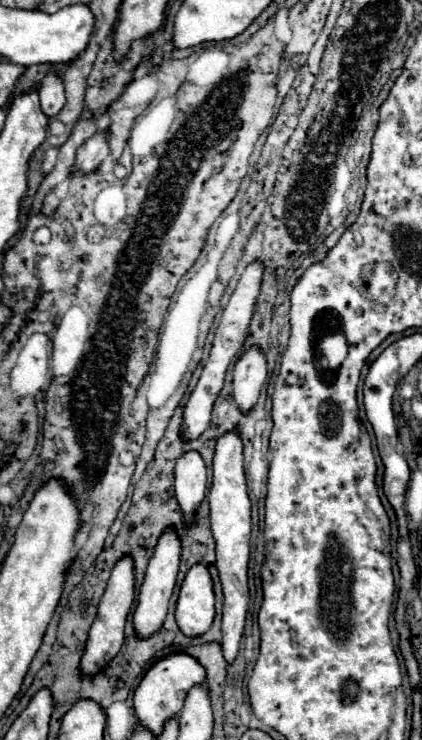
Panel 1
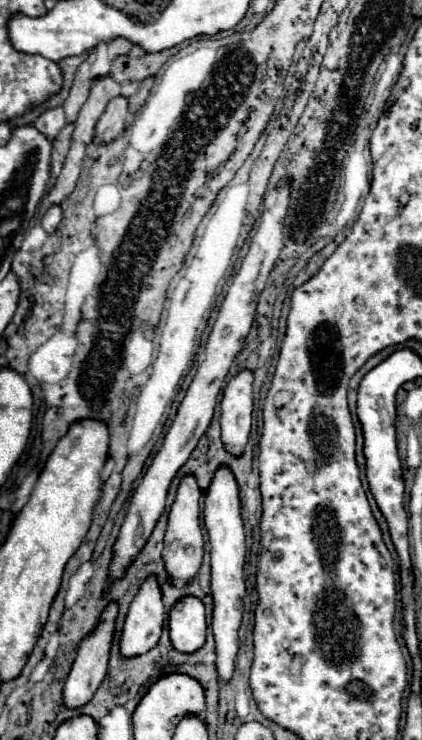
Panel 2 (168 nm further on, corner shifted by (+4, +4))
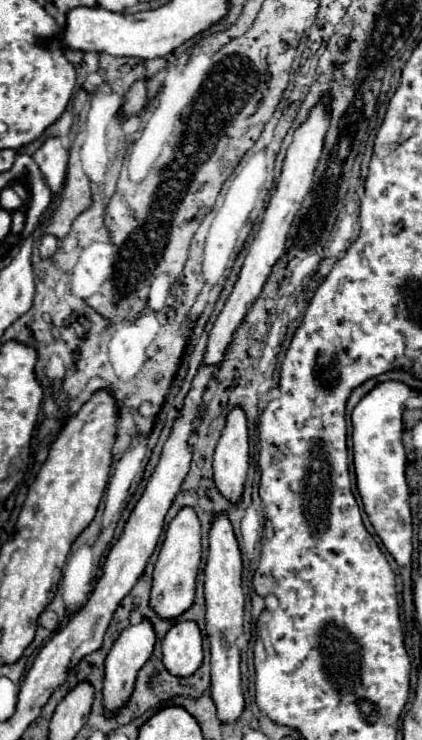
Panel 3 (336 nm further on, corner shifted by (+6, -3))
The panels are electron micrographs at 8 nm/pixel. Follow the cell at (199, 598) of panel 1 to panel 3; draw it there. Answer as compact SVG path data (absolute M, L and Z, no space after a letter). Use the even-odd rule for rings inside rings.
M195 621L175 623L161 643L165 669L177 677L193 675L203 661L201 641L203 637Z

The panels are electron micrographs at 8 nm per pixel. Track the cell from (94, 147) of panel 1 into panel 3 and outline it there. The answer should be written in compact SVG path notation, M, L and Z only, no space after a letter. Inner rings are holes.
M139 79L133 83L133 87L129 89L129 93L125 95L125 101L123 101L123 115L125 117L131 117L135 113L141 113L143 107L145 107L145 99L147 99L147 79Z

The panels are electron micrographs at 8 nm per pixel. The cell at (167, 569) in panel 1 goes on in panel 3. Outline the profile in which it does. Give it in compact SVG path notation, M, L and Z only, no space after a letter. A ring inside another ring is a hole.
M149 621L129 625L119 635L119 639L113 643L113 647L105 659L105 681L103 681L103 707L105 707L107 717L113 717L129 701L129 697L133 693L135 677L137 677L139 669L145 665L145 661L151 657L153 647L155 647L155 631Z

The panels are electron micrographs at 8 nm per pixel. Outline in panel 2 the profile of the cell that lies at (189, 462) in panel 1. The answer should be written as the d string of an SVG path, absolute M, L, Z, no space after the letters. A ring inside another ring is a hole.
M185 474L177 486L177 496L169 512L169 524L167 524L167 534L165 534L163 560L165 560L165 568L171 580L189 582L201 566L203 534L201 534L201 524L199 524L199 500L201 500L201 490L197 486L197 478L193 474Z

